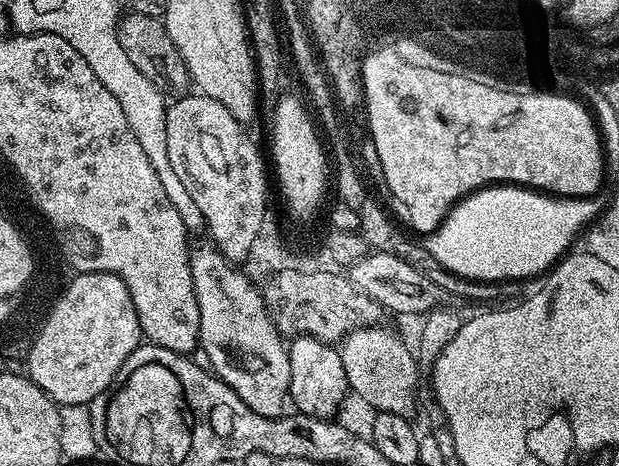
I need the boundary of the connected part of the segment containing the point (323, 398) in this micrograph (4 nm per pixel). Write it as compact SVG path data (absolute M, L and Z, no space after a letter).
M296 335L291 338L288 345L288 358L290 359L288 395L291 404L299 412L311 417L335 418L344 396L349 396L350 393L346 367L342 367L339 348L333 347L327 341L319 341L316 337Z

